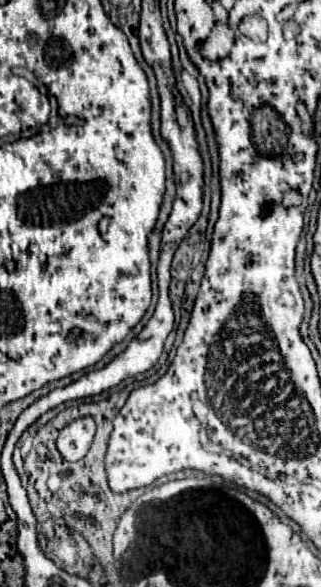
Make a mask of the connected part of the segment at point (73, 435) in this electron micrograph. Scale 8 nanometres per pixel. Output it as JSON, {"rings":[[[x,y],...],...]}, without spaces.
{"rings":[[[92,416],[72,420],[68,426],[62,428],[62,432],[56,440],[56,446],[58,446],[60,454],[70,462],[76,462],[76,460],[84,458],[86,452],[90,450],[94,430],[96,430],[96,424],[94,424]]]}

